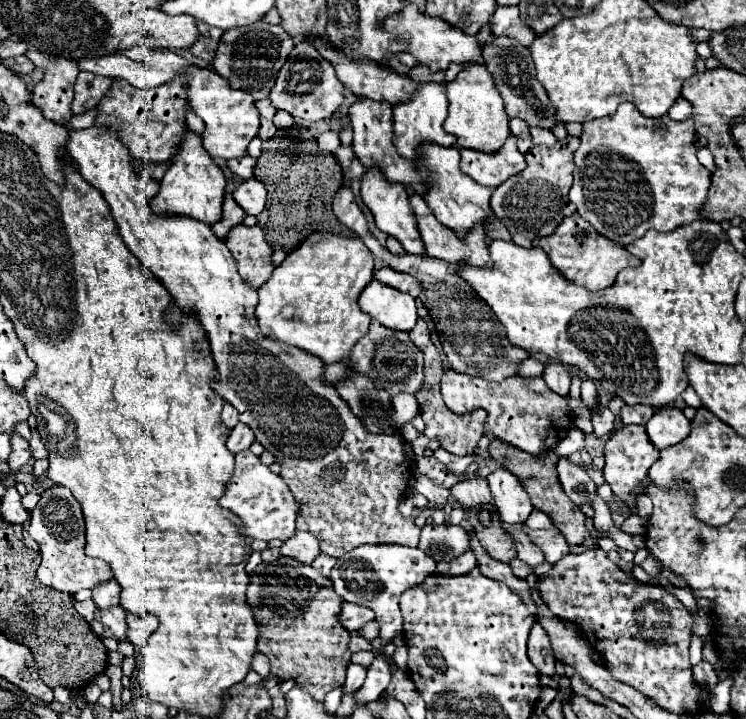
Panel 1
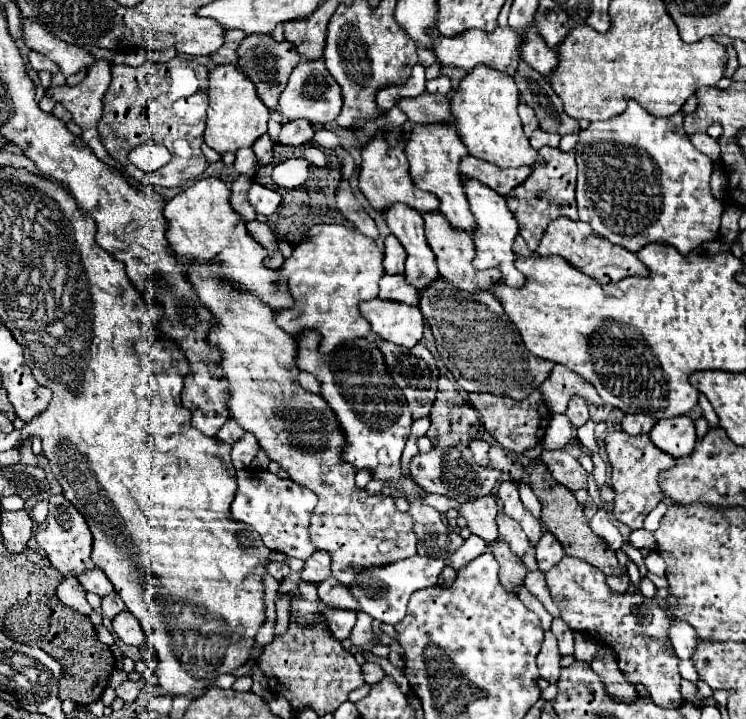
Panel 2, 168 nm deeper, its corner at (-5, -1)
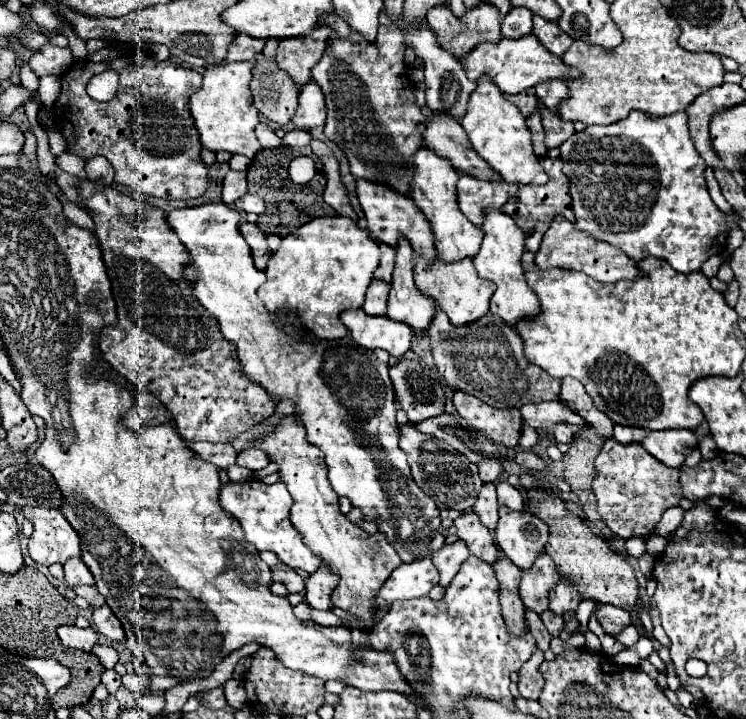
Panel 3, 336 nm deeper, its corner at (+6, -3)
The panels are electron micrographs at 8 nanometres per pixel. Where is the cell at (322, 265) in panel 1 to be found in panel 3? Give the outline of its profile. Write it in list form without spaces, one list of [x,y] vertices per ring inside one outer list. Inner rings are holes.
[[[344,215],[336,217],[316,217],[314,221],[306,223],[286,235],[282,239],[282,245],[270,255],[268,267],[266,267],[266,283],[258,289],[258,297],[268,307],[272,321],[288,331],[292,339],[306,339],[306,341],[332,341],[348,335],[348,329],[344,323],[340,323],[340,313],[346,309],[360,309],[364,303],[364,293],[368,289],[368,283],[372,281],[372,275],[380,261],[380,249],[378,241],[370,237],[366,231],[358,227],[356,221]]]

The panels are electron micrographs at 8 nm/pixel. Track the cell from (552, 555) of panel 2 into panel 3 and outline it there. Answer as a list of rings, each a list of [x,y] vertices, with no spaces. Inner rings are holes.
[[[542,553],[528,571],[522,571],[520,599],[524,607],[538,615],[548,611],[548,595],[552,587],[556,587],[556,579],[560,579],[556,565],[546,553]]]

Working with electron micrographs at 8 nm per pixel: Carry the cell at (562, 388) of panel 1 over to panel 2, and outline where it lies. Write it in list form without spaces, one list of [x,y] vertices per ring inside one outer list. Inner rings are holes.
[[[571,397],[569,407],[567,407],[567,417],[571,419],[573,427],[581,427],[581,425],[589,419],[587,403],[585,403],[581,397]]]

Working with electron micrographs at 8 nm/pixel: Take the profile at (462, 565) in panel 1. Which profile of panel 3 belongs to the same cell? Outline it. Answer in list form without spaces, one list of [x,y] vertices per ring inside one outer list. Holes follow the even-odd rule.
[[[456,541],[452,545],[444,545],[440,551],[432,553],[432,561],[440,571],[440,585],[448,587],[448,583],[458,573],[460,565],[470,557],[470,551],[464,541]]]

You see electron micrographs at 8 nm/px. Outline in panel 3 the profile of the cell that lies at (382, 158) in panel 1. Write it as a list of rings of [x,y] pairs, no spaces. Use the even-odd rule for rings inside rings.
[[[358,181],[356,183],[356,193],[358,193],[358,201],[366,213],[368,219],[368,229],[370,233],[390,245],[396,247],[400,237],[404,237],[416,253],[420,253],[426,259],[426,265],[432,265],[434,259],[434,243],[432,243],[432,229],[428,227],[428,221],[424,219],[424,213],[418,211],[418,207],[412,203],[410,197],[400,195],[400,193],[392,193],[392,189],[376,185],[376,183],[368,183],[368,181]]]

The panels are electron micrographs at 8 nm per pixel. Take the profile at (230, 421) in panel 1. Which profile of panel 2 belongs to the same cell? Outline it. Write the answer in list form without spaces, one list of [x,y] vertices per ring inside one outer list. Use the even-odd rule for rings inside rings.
[[[229,417],[229,421],[223,425],[223,429],[219,429],[217,437],[219,437],[219,441],[233,443],[233,441],[237,441],[243,433],[245,433],[245,431],[243,431],[243,427],[241,427],[233,417]]]

